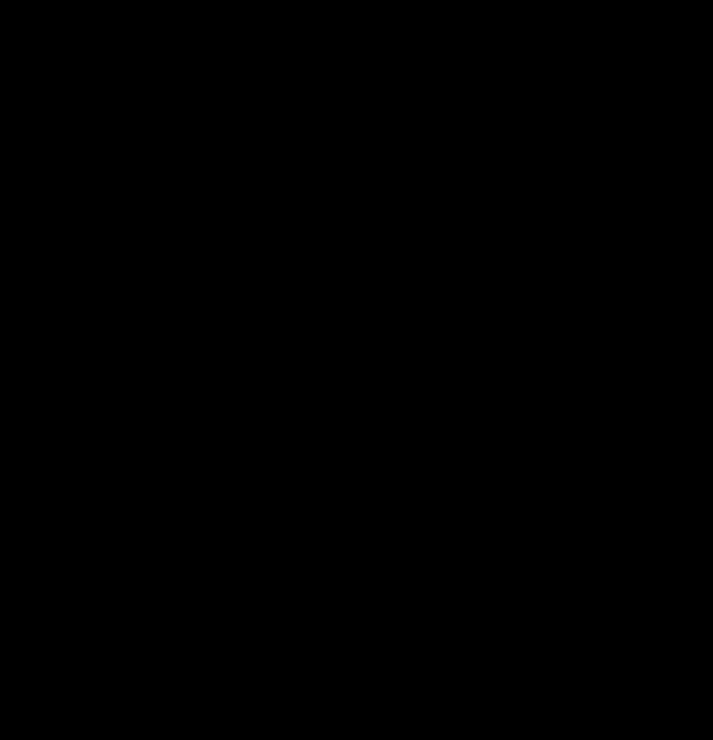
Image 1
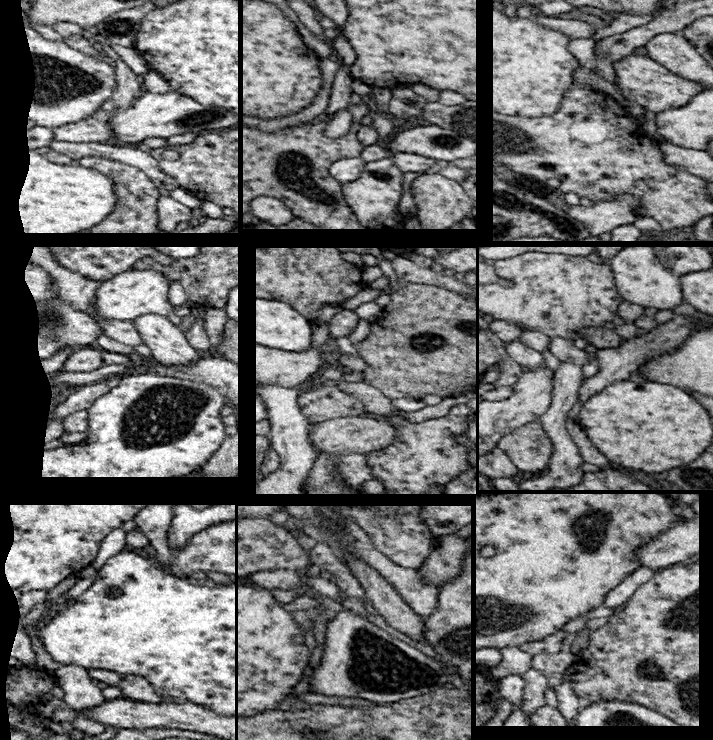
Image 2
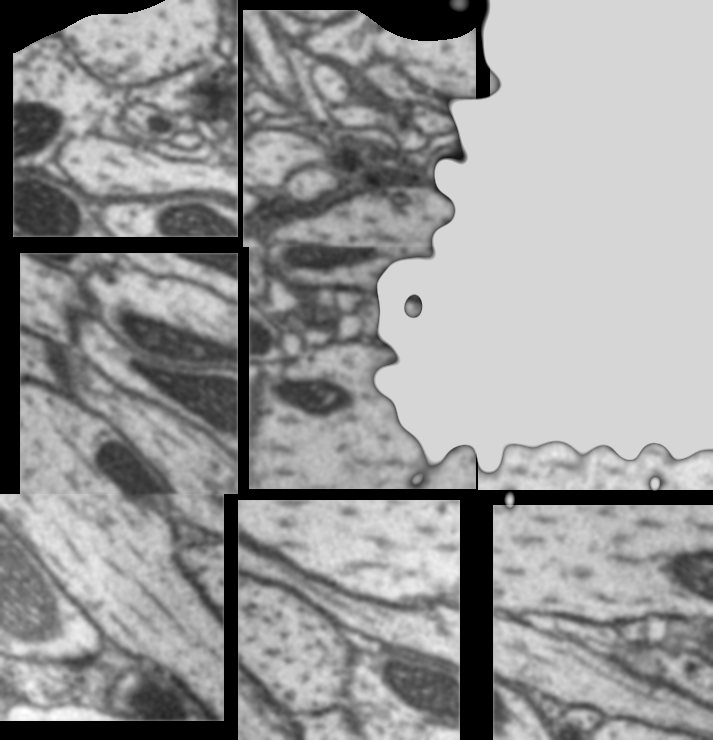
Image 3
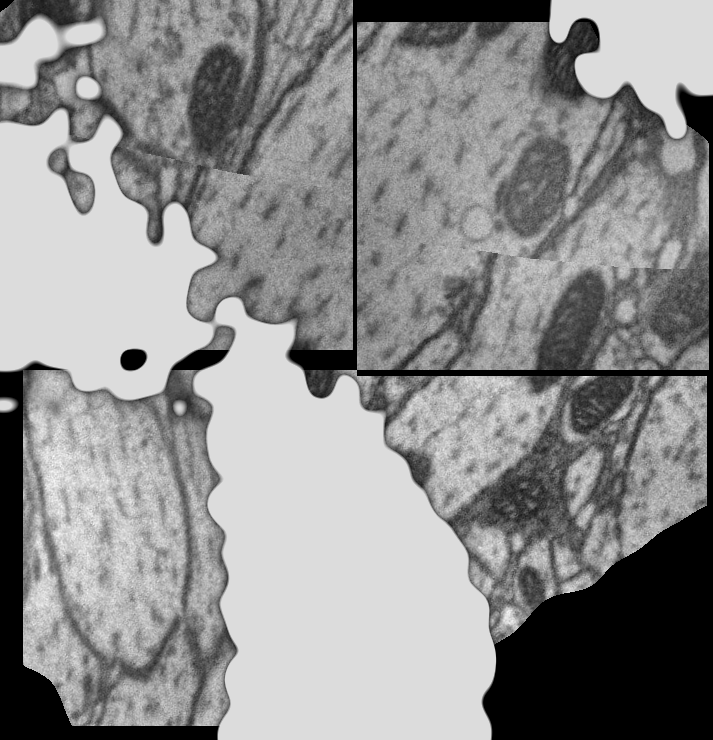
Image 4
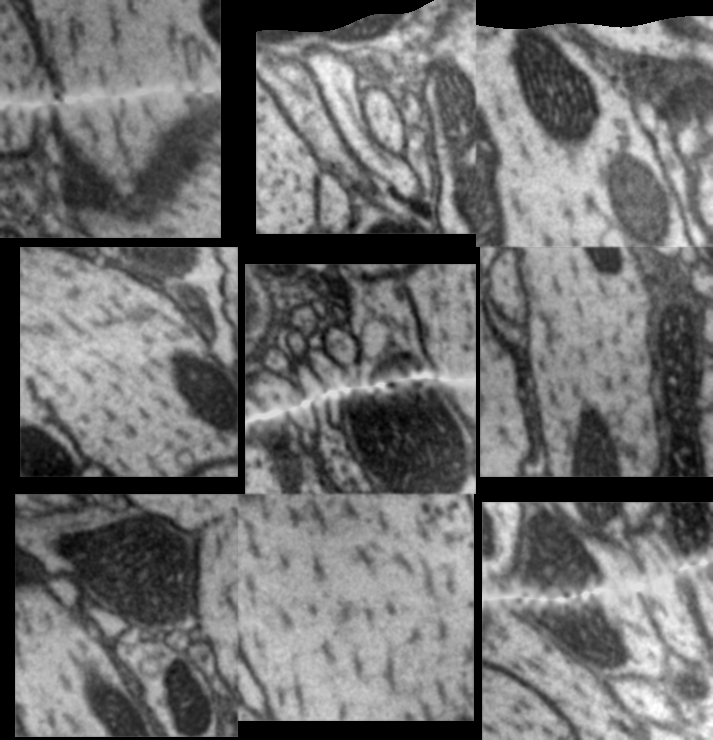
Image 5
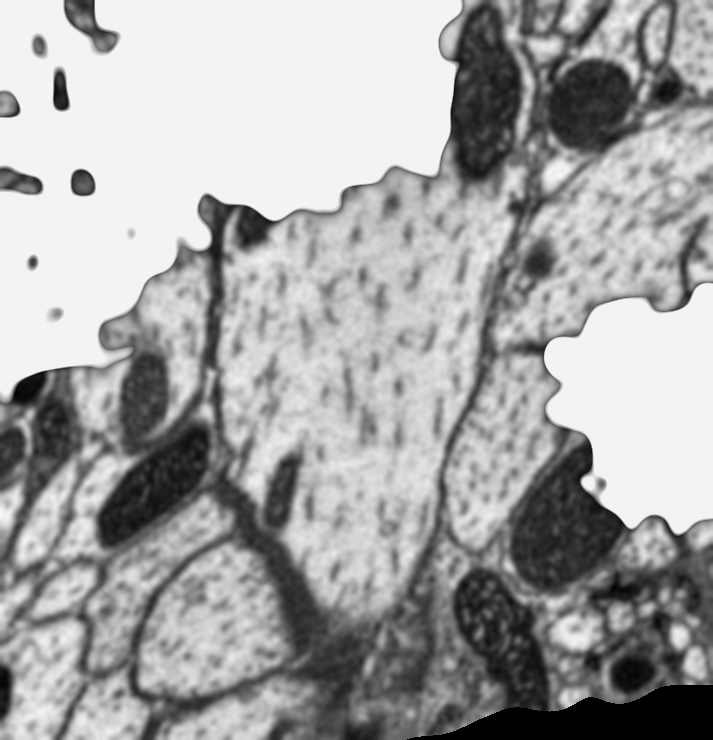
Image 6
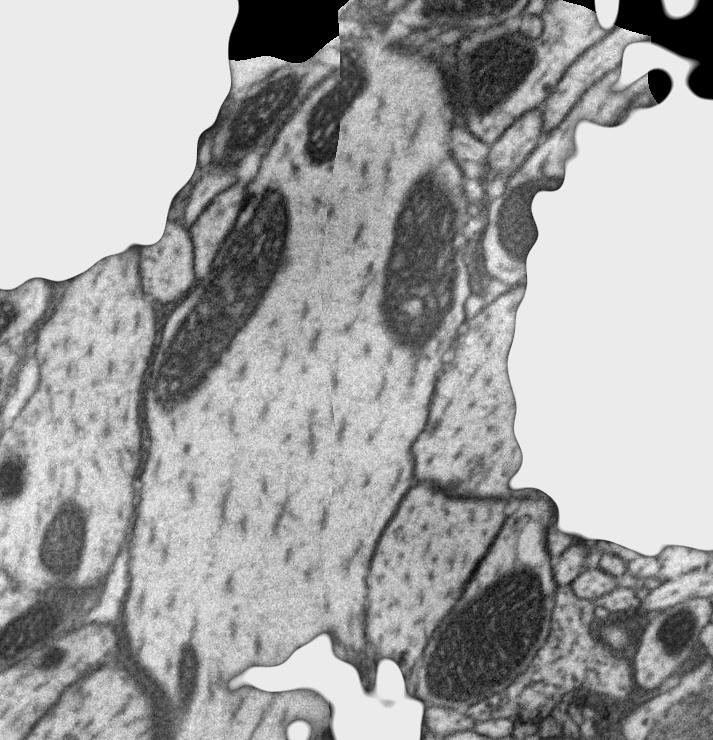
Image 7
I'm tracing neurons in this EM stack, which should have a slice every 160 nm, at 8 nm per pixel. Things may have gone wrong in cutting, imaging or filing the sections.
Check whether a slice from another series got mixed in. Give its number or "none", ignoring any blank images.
2

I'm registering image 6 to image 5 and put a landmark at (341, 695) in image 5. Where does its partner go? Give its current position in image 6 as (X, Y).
(401, 322)

